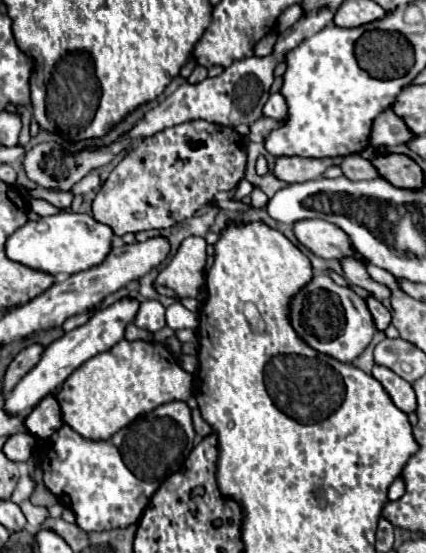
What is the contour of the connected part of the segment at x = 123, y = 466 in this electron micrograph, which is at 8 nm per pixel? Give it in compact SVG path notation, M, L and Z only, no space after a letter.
M172 401L146 413L124 431L106 441L82 439L74 429L62 425L52 441L44 463L44 485L76 513L84 531L110 531L134 525L146 509L160 483L176 473L194 449L190 409L184 401Z

